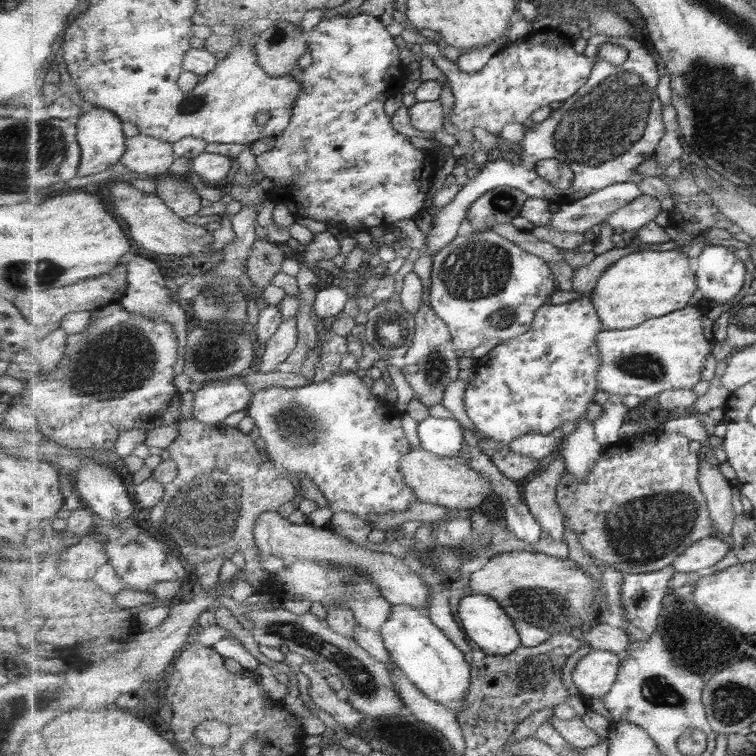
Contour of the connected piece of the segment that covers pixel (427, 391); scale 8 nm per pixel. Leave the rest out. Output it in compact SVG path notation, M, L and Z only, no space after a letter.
M430 304L421 305L414 318L416 320L416 335L413 339L413 346L404 356L406 365L402 371L423 406L428 408L437 404L441 405L447 386L459 379L459 372L461 372L459 369L460 352L453 342L449 326Z

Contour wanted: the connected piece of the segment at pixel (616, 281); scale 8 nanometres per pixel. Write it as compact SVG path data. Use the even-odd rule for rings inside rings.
M647 248L633 251L609 267L599 278L592 300L605 329L627 330L689 306L697 287L696 272L689 270L689 256L681 248L666 251Z

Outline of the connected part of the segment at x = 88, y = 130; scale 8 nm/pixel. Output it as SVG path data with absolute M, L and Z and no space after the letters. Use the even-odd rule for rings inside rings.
M88 106L76 121L77 140L81 147L81 166L77 176L89 176L108 171L127 152L127 136L123 132L123 121L112 110Z

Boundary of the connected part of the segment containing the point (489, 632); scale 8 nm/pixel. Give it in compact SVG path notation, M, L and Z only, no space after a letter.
M471 593L459 601L458 618L460 618L465 634L482 649L486 655L508 655L519 649L522 640L517 632L512 615L489 594Z

